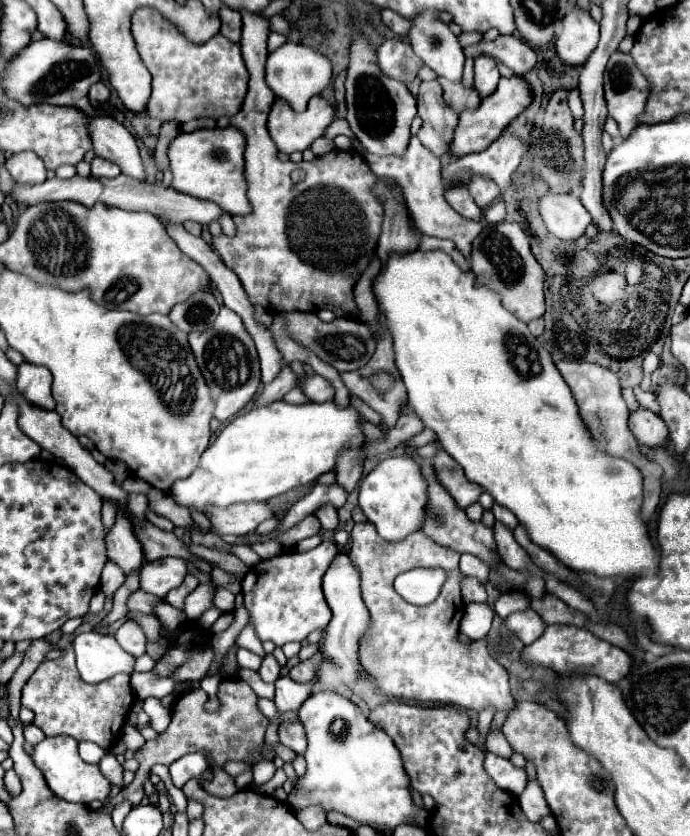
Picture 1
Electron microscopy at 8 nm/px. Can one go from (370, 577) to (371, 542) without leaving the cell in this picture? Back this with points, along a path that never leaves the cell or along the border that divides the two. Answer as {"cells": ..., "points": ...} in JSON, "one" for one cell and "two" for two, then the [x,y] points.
{"cells":"one","points":[[377,559]]}

